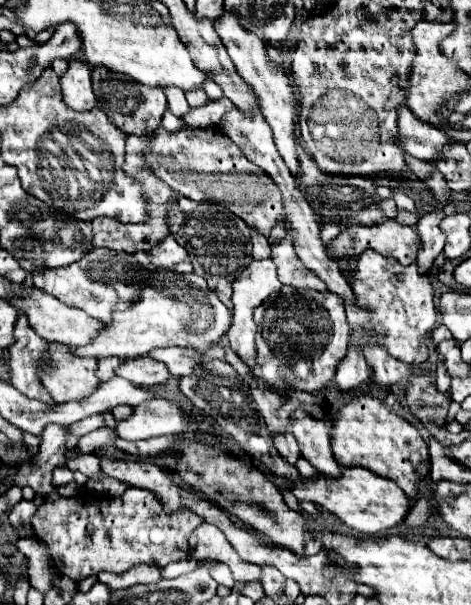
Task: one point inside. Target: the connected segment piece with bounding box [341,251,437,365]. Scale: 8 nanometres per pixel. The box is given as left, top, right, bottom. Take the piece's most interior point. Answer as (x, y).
(401, 303)

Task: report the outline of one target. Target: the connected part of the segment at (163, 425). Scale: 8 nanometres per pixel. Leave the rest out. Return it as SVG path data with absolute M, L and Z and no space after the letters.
M151 399L133 407L133 415L119 421L115 433L127 441L149 439L157 435L183 433L189 427L189 419L183 415L179 405L165 399Z

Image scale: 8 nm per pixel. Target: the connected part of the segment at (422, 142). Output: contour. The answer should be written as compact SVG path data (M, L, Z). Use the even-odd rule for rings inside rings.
M405 105L397 107L397 127L399 127L399 143L405 149L405 153L431 161L437 155L441 155L443 145L447 145L451 139L441 133L439 129L433 129L433 125L425 125L423 121L417 121L413 113Z

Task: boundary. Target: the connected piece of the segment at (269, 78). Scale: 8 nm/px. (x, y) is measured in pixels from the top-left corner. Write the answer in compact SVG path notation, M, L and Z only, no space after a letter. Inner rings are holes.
M223 13L221 21L215 25L215 31L219 33L225 49L231 55L231 61L235 63L237 73L241 75L241 79L253 89L261 113L265 117L265 121L269 123L273 137L275 137L275 145L283 157L283 161L287 163L289 169L297 171L299 169L299 161L297 161L297 153L295 153L295 111L297 111L297 101L295 101L295 93L293 93L293 85L289 81L289 77L283 73L281 65L275 65L267 53L265 53L265 45L263 41L241 29L241 25L237 25L237 17L229 17L229 13Z

